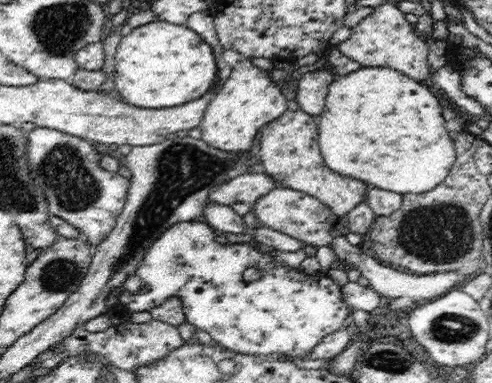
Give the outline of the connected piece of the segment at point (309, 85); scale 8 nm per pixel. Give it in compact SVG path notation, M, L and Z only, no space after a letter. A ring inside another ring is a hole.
M310 71L302 75L292 100L298 103L306 114L312 117L320 115L325 106L328 88L337 77L337 74L333 76L326 71Z

